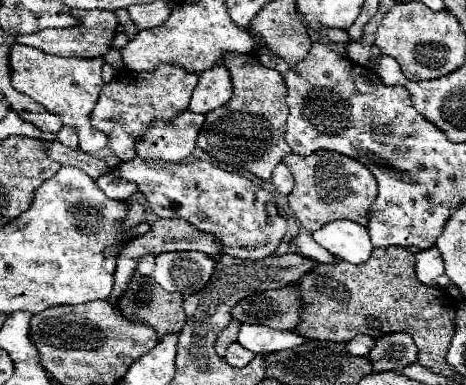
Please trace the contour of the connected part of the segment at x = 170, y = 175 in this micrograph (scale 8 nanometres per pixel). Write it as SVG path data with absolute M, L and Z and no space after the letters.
M140 158L118 164L116 172L124 180L138 184L140 192L146 194L152 212L158 214L160 218L184 218L190 224L194 224L196 228L220 238L222 246L224 246L222 254L230 254L230 256L246 258L246 260L266 258L276 252L276 246L282 242L282 238L286 234L288 222L286 222L286 218L280 216L280 212L276 208L274 192L264 182L254 180L252 176L228 172L228 170L222 170L222 168L218 168L210 162L202 162L202 160L190 162L190 164L164 164L164 162L154 162L154 160L146 162Z

